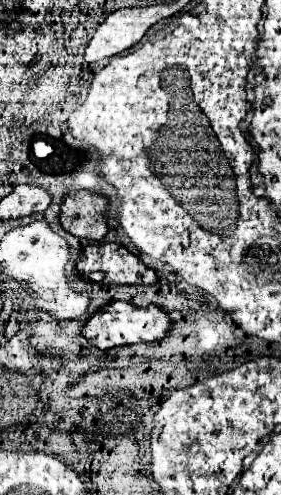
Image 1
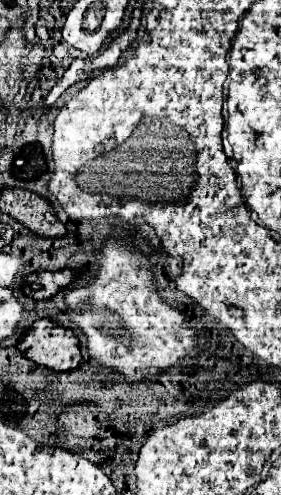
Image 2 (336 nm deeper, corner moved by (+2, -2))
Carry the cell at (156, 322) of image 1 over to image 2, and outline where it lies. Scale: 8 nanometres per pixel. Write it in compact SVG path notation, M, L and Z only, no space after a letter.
M51 318L37 320L31 332L17 344L25 356L41 366L61 370L75 370L81 366L83 356L79 348L79 338L71 328L57 326Z

